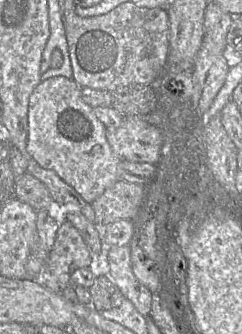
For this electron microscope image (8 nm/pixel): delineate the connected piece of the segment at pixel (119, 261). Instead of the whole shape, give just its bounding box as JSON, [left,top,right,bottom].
[108,246,152,317]

